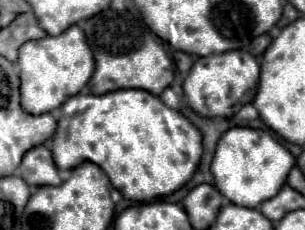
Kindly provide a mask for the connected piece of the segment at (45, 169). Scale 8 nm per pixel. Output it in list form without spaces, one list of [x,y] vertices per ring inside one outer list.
[[[36,146],[24,154],[20,168],[16,170],[30,186],[56,186],[62,184],[62,178],[54,166],[52,154],[46,146]]]

